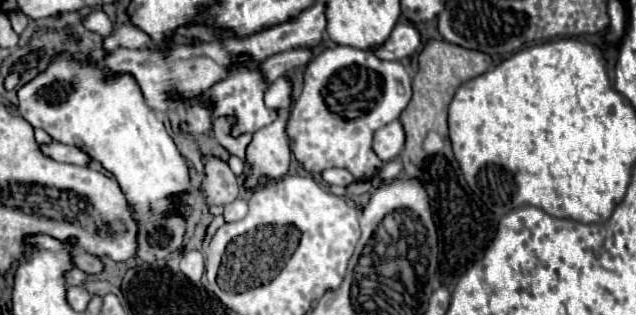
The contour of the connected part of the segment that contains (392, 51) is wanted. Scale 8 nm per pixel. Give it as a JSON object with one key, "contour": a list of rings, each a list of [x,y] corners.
{"contour":[[[400,22],[388,38],[388,44],[384,44],[384,48],[380,48],[380,52],[374,54],[382,60],[402,60],[418,50],[420,38],[422,36],[416,26],[412,26],[410,22]]]}

